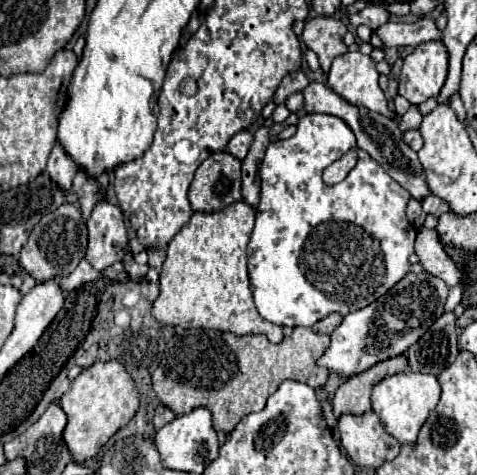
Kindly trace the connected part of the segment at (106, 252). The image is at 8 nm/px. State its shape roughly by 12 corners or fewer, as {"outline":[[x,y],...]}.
{"outline":[[105,200],[87,220],[85,258],[95,270],[123,260],[129,238],[121,208]]}

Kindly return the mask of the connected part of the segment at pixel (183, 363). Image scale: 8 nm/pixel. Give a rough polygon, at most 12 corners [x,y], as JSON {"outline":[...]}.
{"outline":[[175,334],[153,372],[175,414],[231,432],[283,380],[321,388],[329,336]]}

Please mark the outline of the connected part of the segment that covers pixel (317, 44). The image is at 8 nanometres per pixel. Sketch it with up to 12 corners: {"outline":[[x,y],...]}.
{"outline":[[319,16],[305,22],[301,38],[329,72],[333,58],[347,52],[347,26]]}

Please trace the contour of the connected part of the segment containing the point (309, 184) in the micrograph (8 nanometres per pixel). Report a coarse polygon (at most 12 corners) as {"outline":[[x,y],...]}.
{"outline":[[351,128],[271,142],[249,238],[259,314],[313,326],[411,268],[409,192]]}

